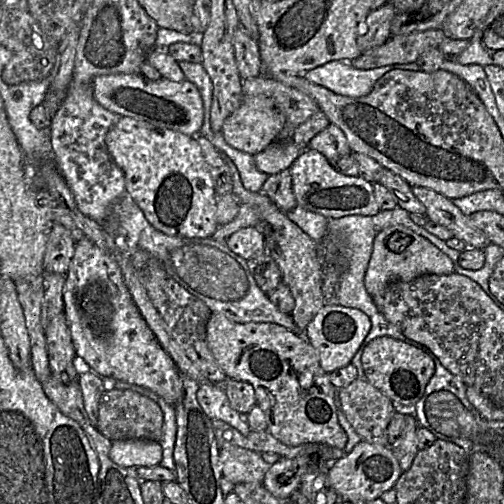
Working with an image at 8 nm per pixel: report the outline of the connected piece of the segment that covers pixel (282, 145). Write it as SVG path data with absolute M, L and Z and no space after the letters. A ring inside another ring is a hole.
M292 139L275 140L254 155L254 161L261 172L272 175L290 168L302 151Z

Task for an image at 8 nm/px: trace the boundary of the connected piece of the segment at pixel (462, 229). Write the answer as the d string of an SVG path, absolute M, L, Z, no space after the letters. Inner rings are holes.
M413 186L412 192L425 206L427 218L448 228L453 233L453 237L464 241L468 248L483 249L490 243L487 236L461 212L451 199L421 186Z

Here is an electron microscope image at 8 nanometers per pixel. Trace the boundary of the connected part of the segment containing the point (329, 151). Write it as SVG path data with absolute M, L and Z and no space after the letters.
M333 124L316 134L306 149L320 152L335 169L339 160L352 152L343 131Z

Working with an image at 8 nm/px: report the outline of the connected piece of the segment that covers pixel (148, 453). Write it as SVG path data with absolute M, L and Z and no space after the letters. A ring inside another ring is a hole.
M130 439L112 441L109 451L110 459L125 468L157 466L163 458L159 442Z

